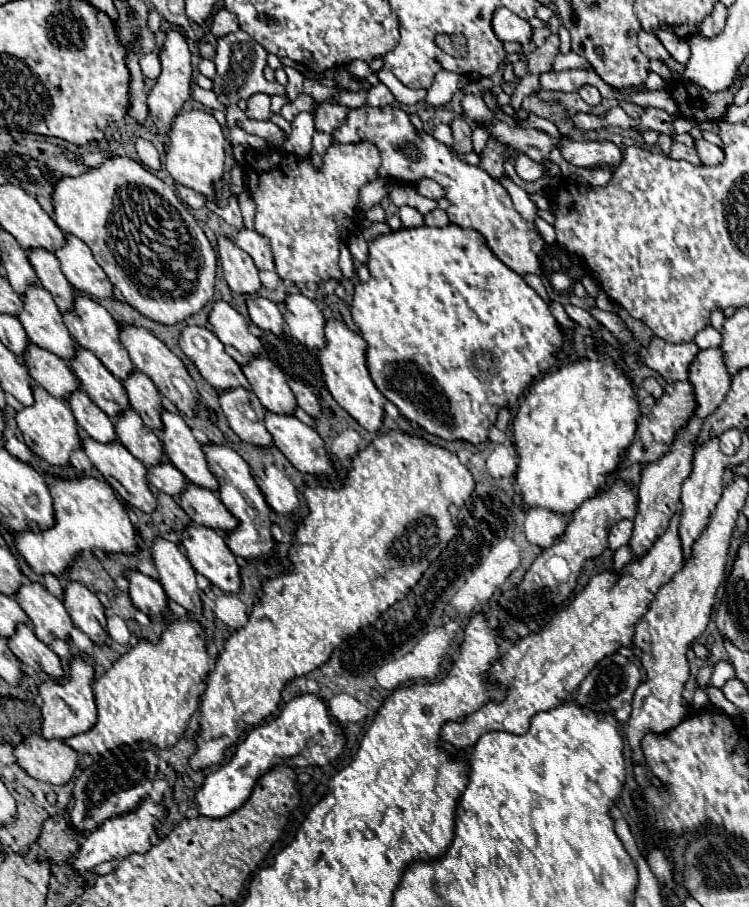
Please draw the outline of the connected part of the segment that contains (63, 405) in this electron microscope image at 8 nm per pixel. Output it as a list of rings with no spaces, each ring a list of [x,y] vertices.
[[[34,386],[34,406],[24,408],[22,412],[16,412],[18,428],[30,446],[32,452],[36,452],[42,460],[46,460],[52,466],[68,466],[70,464],[70,452],[82,448],[82,438],[76,426],[76,418],[72,416],[72,410],[66,400],[58,400],[50,396],[42,386]]]

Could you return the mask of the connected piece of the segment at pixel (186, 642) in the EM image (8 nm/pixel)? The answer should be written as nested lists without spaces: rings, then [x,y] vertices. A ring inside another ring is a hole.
[[[174,622],[156,644],[138,642],[94,682],[98,722],[88,732],[64,740],[64,744],[78,754],[90,756],[140,740],[158,748],[170,748],[182,738],[188,720],[196,712],[208,672],[210,660],[204,628],[198,622]]]

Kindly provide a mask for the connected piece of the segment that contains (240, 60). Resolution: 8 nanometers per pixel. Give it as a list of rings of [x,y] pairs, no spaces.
[[[242,30],[218,38],[216,58],[214,58],[218,74],[214,78],[214,92],[218,94],[218,98],[220,98],[220,102],[224,106],[236,104],[240,98],[250,98],[256,92],[266,92],[270,96],[286,94],[286,86],[282,86],[278,82],[268,82],[264,78],[262,70],[268,64],[266,58],[268,58],[268,52],[256,40],[252,40],[246,32],[242,32]]]

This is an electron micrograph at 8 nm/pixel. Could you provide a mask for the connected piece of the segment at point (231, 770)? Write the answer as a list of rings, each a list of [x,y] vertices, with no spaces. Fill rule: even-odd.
[[[302,694],[284,704],[278,718],[256,726],[248,732],[246,740],[238,746],[234,758],[206,776],[204,786],[196,792],[196,804],[200,814],[208,818],[222,818],[238,810],[250,796],[256,780],[270,772],[274,766],[286,764],[292,768],[326,766],[338,758],[344,750],[344,728],[328,716],[328,706],[316,694]],[[306,750],[306,754],[302,754]]]

